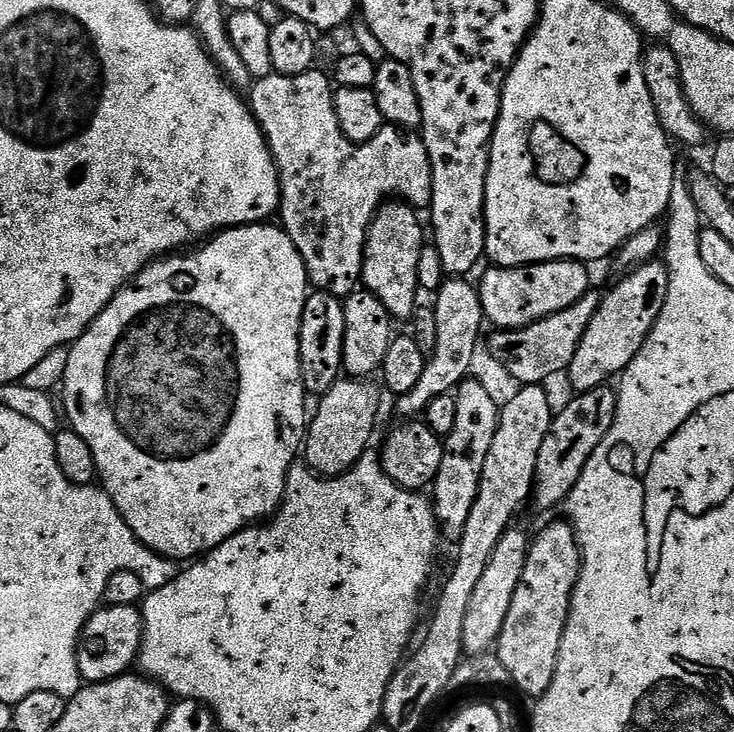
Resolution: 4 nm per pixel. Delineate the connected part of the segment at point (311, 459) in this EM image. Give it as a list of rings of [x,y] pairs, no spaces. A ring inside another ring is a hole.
[[[341,378],[323,396],[319,397],[317,406],[308,421],[306,439],[302,445],[302,456],[307,467],[324,478],[342,476],[360,461],[360,455],[369,451],[372,431],[376,428],[376,396],[372,393],[371,383],[360,378]]]

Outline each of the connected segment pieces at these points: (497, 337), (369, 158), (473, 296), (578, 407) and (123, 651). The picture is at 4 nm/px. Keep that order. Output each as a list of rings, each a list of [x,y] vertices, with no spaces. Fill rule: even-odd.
[[[589,290],[574,306],[570,306],[558,314],[550,314],[530,326],[513,328],[511,330],[493,331],[491,333],[493,335],[492,341],[487,341],[487,348],[492,352],[494,358],[501,363],[501,366],[503,366],[510,375],[513,375],[522,386],[543,385],[551,376],[556,376],[559,372],[561,375],[561,373],[568,369],[570,362],[576,359],[578,342],[582,342],[582,334],[586,334],[586,326],[590,326],[590,318],[594,318],[594,314],[598,310],[600,297],[601,293],[599,291]]]
[[[305,74],[302,76],[278,76],[270,75],[257,79],[250,89],[250,107],[252,116],[264,132],[264,137],[268,140],[268,148],[272,152],[272,157],[276,163],[276,172],[280,176],[280,211],[278,213],[279,223],[285,232],[294,242],[298,254],[302,254],[302,262],[308,271],[308,278],[313,289],[329,292],[332,296],[347,298],[357,291],[364,275],[364,243],[368,237],[368,228],[372,225],[372,219],[376,217],[376,211],[381,204],[389,198],[399,198],[403,203],[412,205],[417,210],[427,209],[432,202],[432,171],[430,170],[430,158],[426,154],[426,146],[423,139],[415,131],[401,130],[395,126],[385,126],[374,138],[370,138],[365,144],[352,144],[342,134],[338,126],[338,114],[334,110],[334,84],[327,75],[316,74],[312,76]]]
[[[448,278],[434,293],[434,311],[436,314],[436,345],[427,357],[422,378],[418,386],[395,401],[401,417],[416,418],[434,402],[434,398],[449,395],[464,380],[469,379],[474,348],[481,341],[480,327],[485,327],[484,311],[480,293],[475,283],[467,284],[464,278]]]
[[[611,387],[595,388],[573,395],[572,401],[552,417],[552,425],[542,438],[542,450],[538,450],[534,504],[540,508],[557,508],[568,499],[570,490],[578,482],[590,454],[598,450],[602,438],[610,430],[616,417],[616,392]]]
[[[130,604],[101,607],[89,618],[76,650],[81,677],[89,684],[101,684],[103,680],[125,675],[131,669],[128,667],[137,663],[140,643],[144,637],[143,630],[144,613],[139,607]]]

